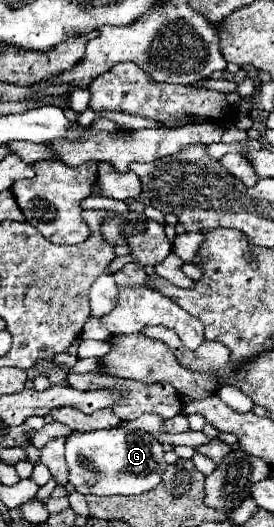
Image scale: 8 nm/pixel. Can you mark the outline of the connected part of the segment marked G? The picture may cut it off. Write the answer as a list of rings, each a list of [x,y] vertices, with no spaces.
[[[124,426],[110,430],[72,432],[66,440],[68,480],[82,494],[142,494],[154,488],[166,470],[162,444],[144,430],[128,430]]]

